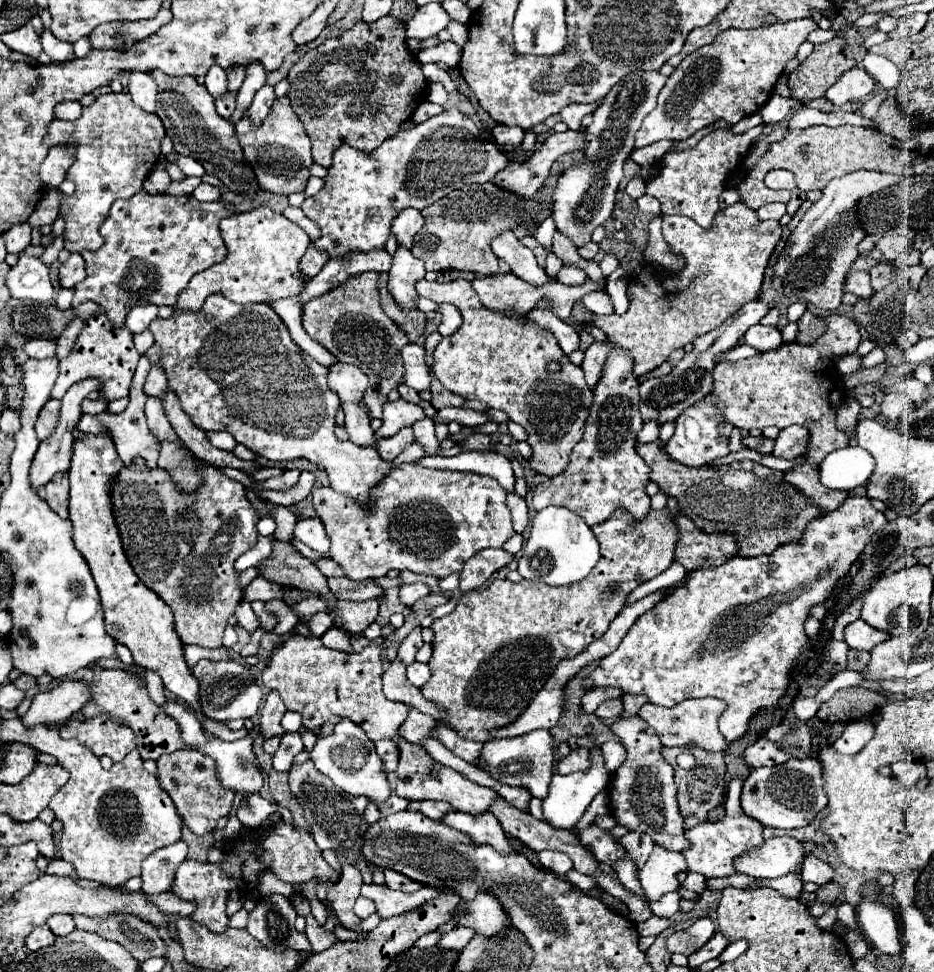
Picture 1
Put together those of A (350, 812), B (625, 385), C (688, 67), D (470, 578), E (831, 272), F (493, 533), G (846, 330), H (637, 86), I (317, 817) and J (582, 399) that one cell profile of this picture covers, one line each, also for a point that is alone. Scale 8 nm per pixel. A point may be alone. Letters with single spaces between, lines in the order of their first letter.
A I
B
C
D
E
F
G
H
J

